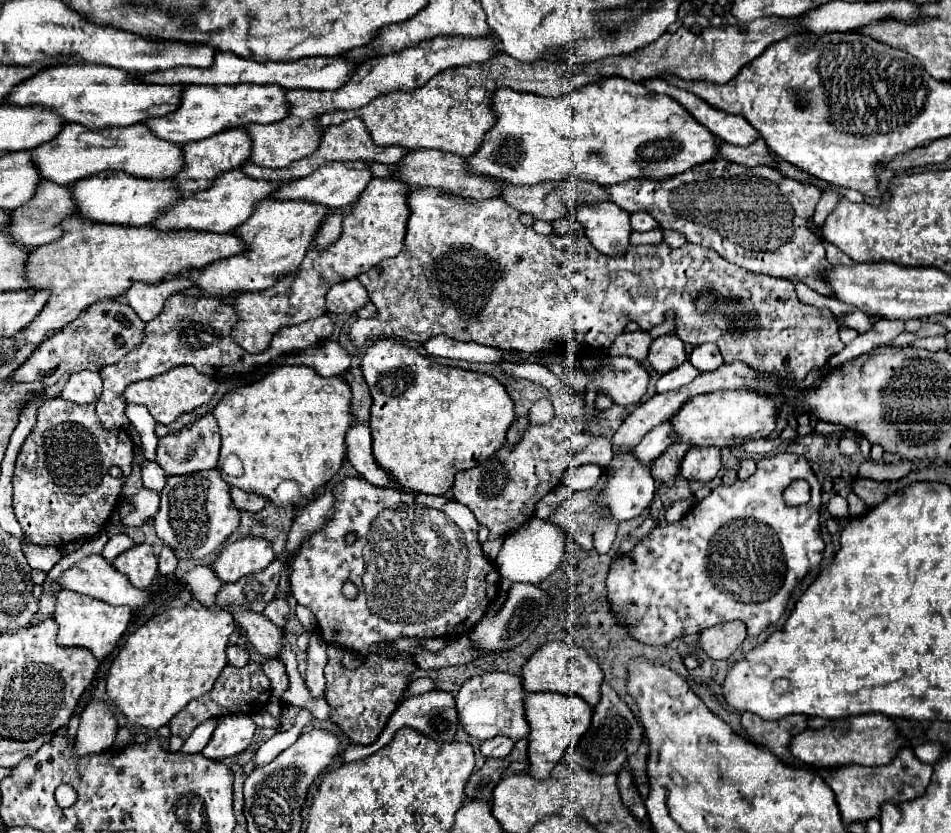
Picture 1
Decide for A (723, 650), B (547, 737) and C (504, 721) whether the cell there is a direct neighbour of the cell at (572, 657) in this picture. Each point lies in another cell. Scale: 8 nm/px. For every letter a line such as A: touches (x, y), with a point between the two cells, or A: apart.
A: apart
B: touches (563, 693)
C: touches (523, 683)

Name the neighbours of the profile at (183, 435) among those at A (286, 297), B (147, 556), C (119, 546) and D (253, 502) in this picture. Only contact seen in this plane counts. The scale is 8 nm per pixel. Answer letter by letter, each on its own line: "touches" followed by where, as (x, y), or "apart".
A: apart
B: apart
C: apart
D: apart

